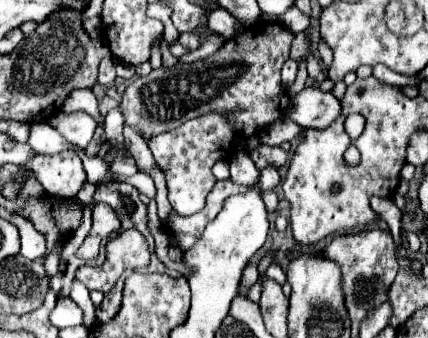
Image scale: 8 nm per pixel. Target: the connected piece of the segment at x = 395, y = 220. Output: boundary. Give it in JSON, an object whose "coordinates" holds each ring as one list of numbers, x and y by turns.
{"coordinates":[[372,196,370,204,372,204,372,208,374,208,376,212,380,212,382,220,388,222,390,232,392,232,392,236,394,236,396,250,398,250,398,248,402,246,402,236,400,236,400,230,402,230,402,214,400,214,400,210,396,208,396,204,394,204,390,198,388,198,388,200,380,200,380,198,374,198,374,196]]}

